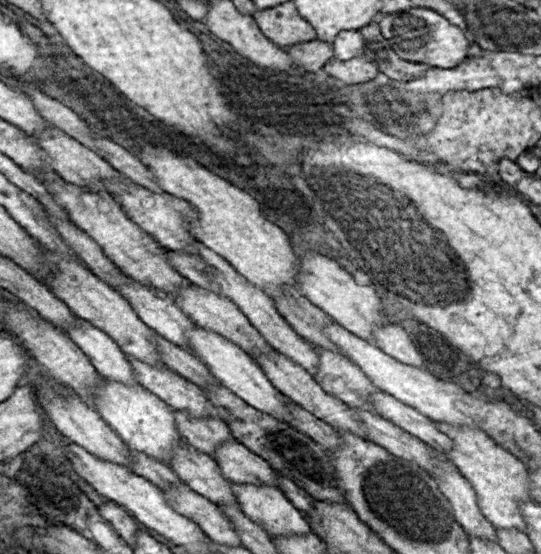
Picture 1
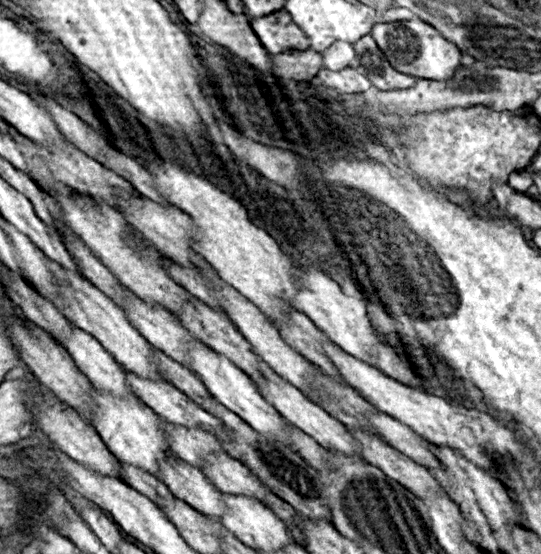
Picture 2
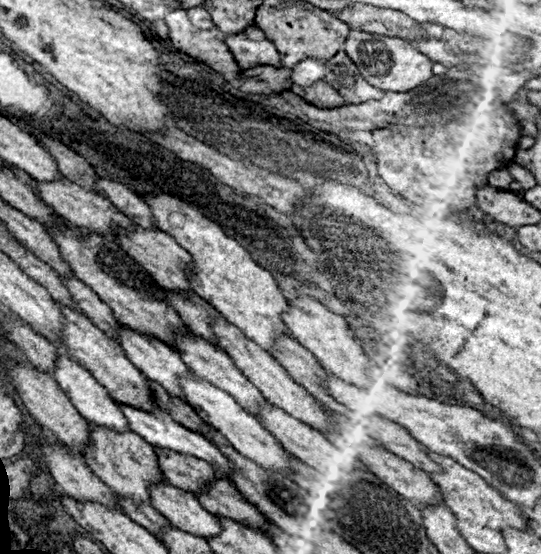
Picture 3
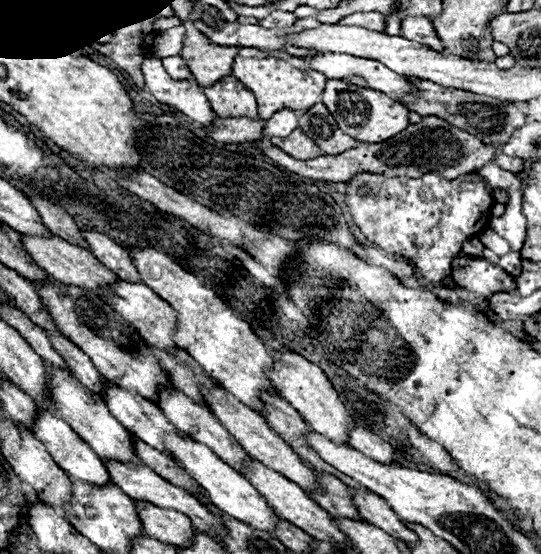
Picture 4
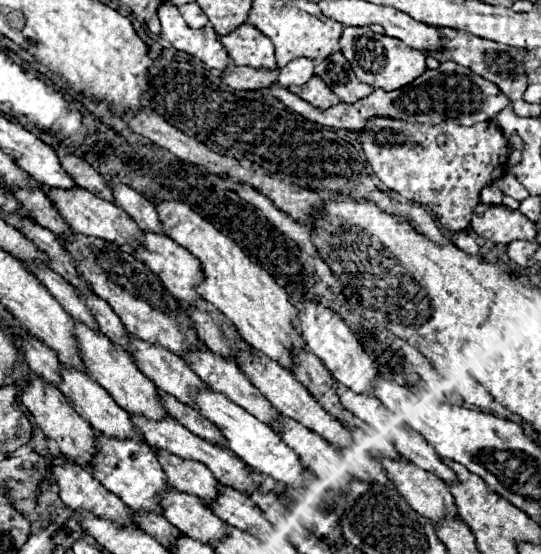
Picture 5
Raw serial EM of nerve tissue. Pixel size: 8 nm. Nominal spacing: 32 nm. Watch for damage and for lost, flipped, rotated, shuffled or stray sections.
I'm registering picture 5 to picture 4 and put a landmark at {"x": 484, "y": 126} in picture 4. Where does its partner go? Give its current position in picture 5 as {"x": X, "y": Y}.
{"x": 502, "y": 73}

